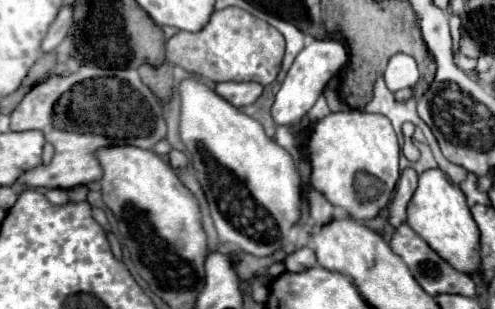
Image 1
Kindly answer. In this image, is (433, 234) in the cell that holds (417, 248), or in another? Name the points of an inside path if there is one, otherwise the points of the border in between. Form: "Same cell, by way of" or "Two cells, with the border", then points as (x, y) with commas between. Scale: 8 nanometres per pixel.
Two cells, with the border (406, 221), (408, 226), (418, 236), (421, 236), (428, 243), (428, 246), (440, 258), (446, 260), (452, 268), (462, 272), (462, 274), (471, 275)

